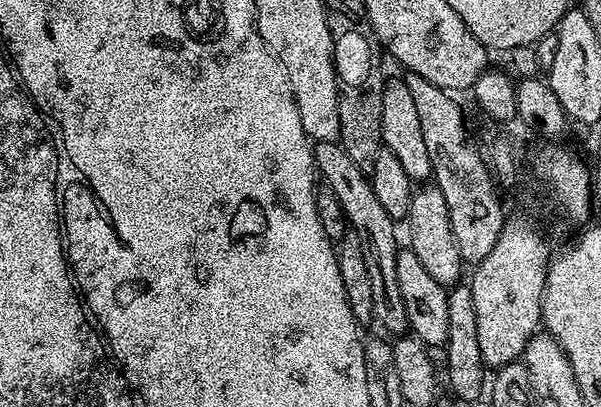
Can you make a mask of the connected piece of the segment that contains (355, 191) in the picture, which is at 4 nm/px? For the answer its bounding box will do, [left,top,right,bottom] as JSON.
[313,141,409,336]

